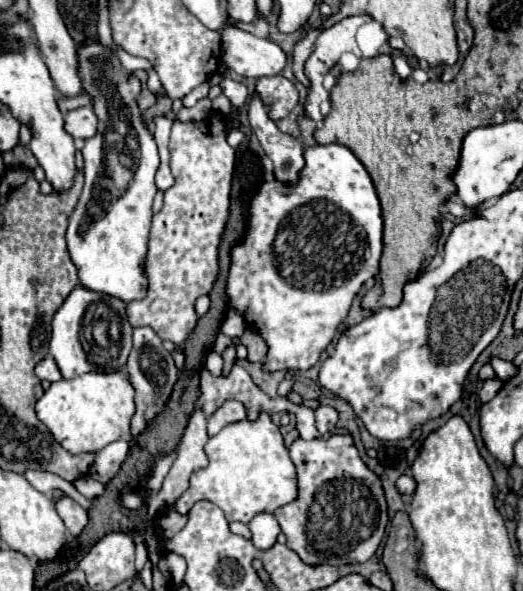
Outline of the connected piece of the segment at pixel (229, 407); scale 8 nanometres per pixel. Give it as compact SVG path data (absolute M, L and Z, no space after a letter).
M229 400L225 404L221 404L211 416L209 416L209 436L219 434L221 428L225 428L227 424L233 422L241 422L245 420L247 414L243 412L243 404L235 404L235 400Z

